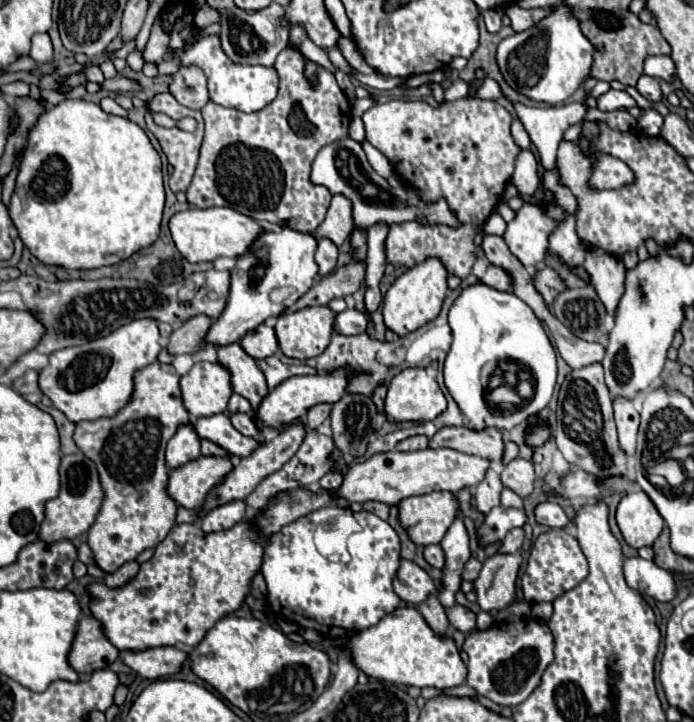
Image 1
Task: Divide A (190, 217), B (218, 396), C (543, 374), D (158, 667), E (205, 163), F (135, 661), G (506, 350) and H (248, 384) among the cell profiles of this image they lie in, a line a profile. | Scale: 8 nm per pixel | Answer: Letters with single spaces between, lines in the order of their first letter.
A
B
C G
D F
E
H

